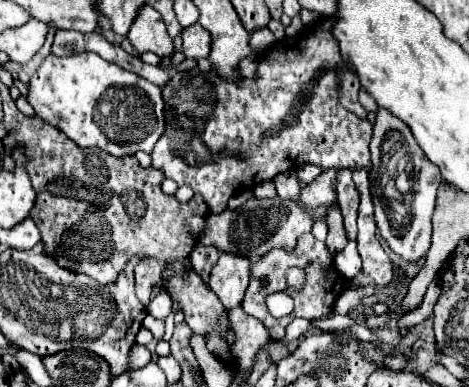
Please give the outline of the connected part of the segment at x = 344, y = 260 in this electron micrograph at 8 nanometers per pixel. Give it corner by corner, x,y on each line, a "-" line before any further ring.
348,242
348,246
336,254
334,258
334,268
340,272
340,276
344,276
346,280
354,280
360,270
362,270
362,260
358,256
356,244

